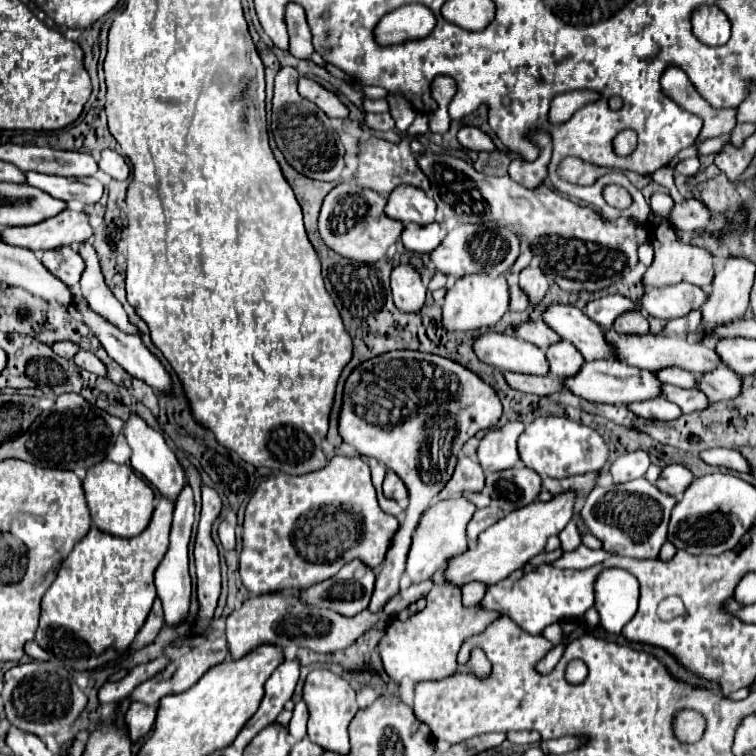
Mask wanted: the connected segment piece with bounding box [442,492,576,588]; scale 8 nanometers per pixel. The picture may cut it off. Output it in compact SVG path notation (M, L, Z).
M564 492L554 496L550 502L534 500L532 504L510 512L502 520L498 520L494 526L484 530L478 536L478 542L474 548L468 548L462 556L454 556L454 560L446 560L446 564L442 566L444 580L458 588L474 580L488 586L494 586L506 580L512 572L520 570L536 554L544 552L546 540L558 534L570 522L574 514L574 502L576 502L576 496L572 492Z

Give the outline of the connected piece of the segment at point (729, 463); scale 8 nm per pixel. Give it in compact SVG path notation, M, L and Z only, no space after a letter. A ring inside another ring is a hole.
M708 448L698 456L702 462L710 466L722 466L734 472L748 472L748 462L738 450L732 450L732 448Z

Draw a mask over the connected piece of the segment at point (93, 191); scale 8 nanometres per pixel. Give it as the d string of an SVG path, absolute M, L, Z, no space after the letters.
M28 172L26 180L34 188L42 188L50 196L66 202L82 202L94 204L104 194L104 184L98 178L64 178L64 176L48 176L38 172Z

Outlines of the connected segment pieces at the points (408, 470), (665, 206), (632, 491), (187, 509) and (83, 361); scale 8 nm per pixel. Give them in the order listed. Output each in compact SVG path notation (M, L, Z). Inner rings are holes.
M412 350L386 352L360 364L350 374L344 386L340 436L346 444L352 444L358 454L376 458L394 470L410 494L406 516L394 534L382 572L376 578L370 612L378 612L398 592L398 580L406 568L412 532L424 506L432 504L432 498L436 498L452 478L458 452L476 432L496 426L500 416L502 404L498 394L486 382L454 360L436 354ZM454 376L458 380L458 390L452 398Z
M656 192L652 194L650 198L650 206L652 206L652 212L658 214L658 216L664 216L670 208L672 208L674 200L670 198L670 194L662 194L662 192Z
M638 478L628 484L596 486L584 500L580 516L586 528L604 542L604 550L618 556L654 560L660 552L660 546L666 542L670 510L674 504L676 498L660 492L646 478Z
M186 486L186 488L180 492L178 502L176 502L176 506L174 506L174 520L172 520L172 532L170 532L170 548L168 548L164 560L160 562L160 566L156 568L156 576L154 576L156 592L158 592L158 598L162 600L162 606L164 606L164 620L166 620L168 624L180 622L180 620L188 614L188 606L190 606L188 542L190 542L192 524L194 524L194 498L192 498L190 486Z
M80 350L76 356L74 356L74 362L84 368L84 370L90 370L94 374L100 374L100 376L106 376L106 366L88 350Z

